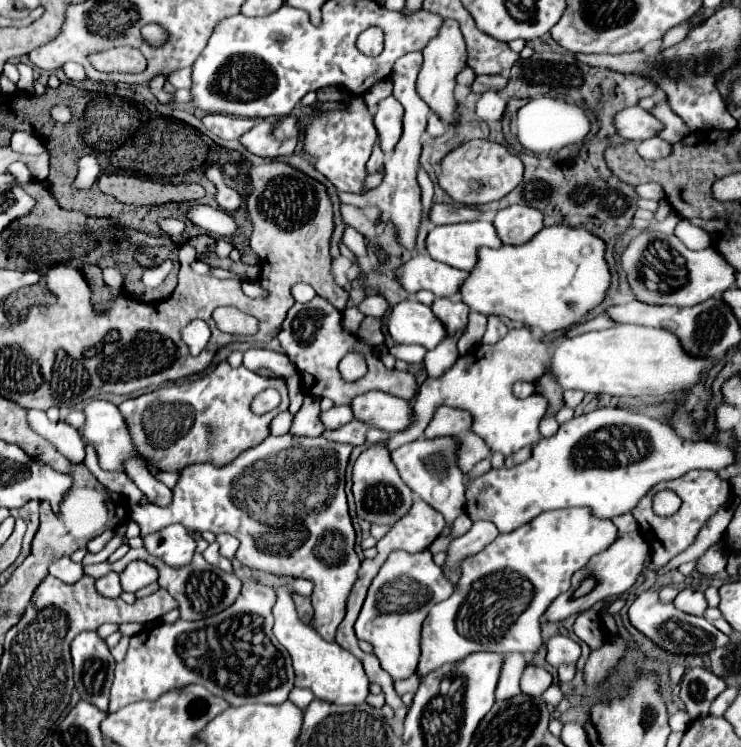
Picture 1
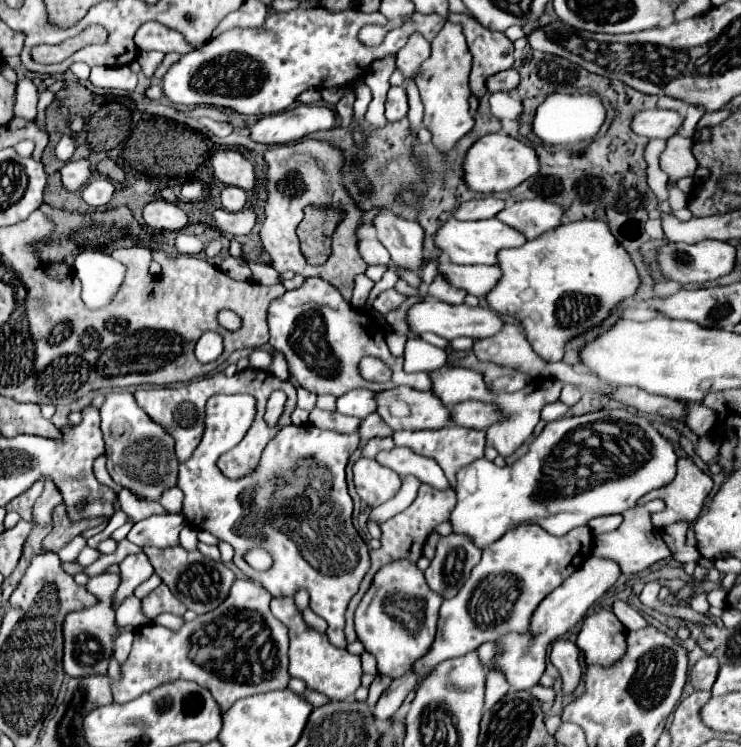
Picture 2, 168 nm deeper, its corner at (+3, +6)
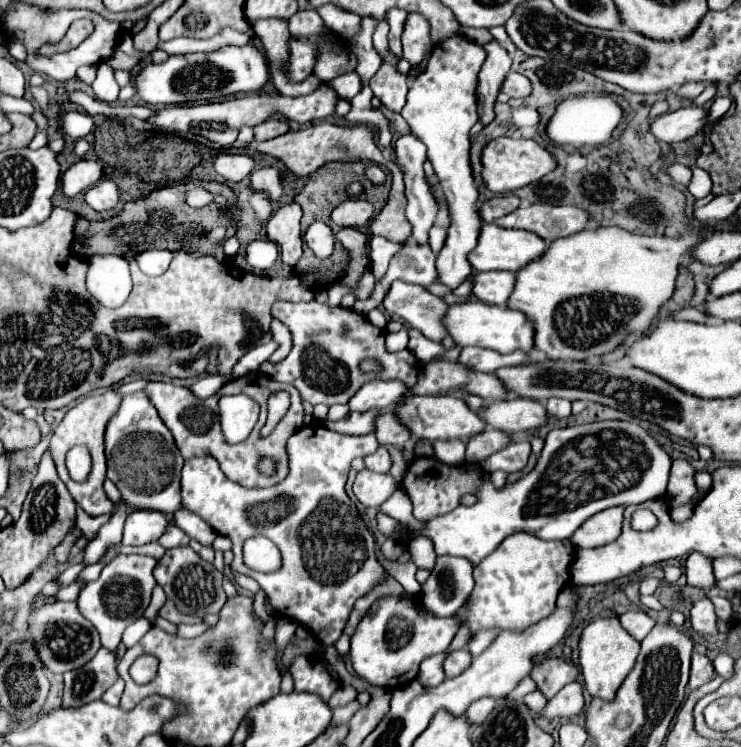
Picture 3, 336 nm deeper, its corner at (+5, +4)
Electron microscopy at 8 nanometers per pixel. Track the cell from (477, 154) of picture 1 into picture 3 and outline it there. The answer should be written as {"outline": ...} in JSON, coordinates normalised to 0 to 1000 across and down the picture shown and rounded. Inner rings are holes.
{"outline":[[[671,183],[655,194],[649,205],[649,221],[652,221],[649,237],[652,237],[655,250],[665,258],[687,258],[719,242],[727,242],[733,234],[746,229],[749,213],[725,189],[703,186],[703,183]]]}

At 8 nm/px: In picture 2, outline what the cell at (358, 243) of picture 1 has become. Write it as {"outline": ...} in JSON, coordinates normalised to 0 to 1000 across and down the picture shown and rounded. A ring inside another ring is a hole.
{"outline":[[[490,320],[484,323],[484,333],[498,355],[525,355],[525,339],[511,320]]]}

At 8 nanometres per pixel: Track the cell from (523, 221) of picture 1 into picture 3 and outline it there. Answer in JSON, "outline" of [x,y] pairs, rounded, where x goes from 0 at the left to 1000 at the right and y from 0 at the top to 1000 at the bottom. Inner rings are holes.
{"outline":[[[703,274],[692,285],[668,296],[673,304],[711,307],[735,325],[773,315],[792,304],[795,288],[771,274]]]}

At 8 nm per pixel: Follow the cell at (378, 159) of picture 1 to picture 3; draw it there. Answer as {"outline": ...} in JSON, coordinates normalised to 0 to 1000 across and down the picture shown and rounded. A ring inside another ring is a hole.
{"outline":[[[514,28],[503,44],[503,60],[506,60],[506,68],[511,71],[511,76],[517,79],[517,84],[528,84],[528,87],[536,87],[538,84],[538,76],[528,71],[525,66],[525,55],[522,55],[522,44],[525,44],[525,33],[520,28]]]}

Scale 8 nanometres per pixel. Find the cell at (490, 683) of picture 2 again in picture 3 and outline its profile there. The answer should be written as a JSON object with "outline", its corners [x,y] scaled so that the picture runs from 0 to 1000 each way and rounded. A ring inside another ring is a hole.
{"outline":[[[652,933],[652,936],[644,936],[644,938],[641,938],[641,941],[630,949],[630,963],[633,963],[633,968],[636,968],[638,973],[649,971],[649,968],[655,965],[655,960],[665,952],[668,938],[671,938],[671,936],[665,936],[665,933]]]}

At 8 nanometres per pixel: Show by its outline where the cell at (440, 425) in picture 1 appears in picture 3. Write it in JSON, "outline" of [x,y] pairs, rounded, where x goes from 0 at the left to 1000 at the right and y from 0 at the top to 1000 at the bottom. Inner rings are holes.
{"outline":[[[692,531],[684,537],[660,537],[649,561],[657,566],[657,572],[668,572],[690,582],[727,574],[738,566],[738,553],[730,537]]]}

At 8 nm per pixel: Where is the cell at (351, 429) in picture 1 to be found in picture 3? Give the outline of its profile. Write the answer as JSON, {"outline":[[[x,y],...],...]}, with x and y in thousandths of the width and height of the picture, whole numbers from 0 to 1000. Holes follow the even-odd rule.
{"outline":[[[517,550],[509,556],[506,582],[514,596],[533,596],[533,598],[547,598],[549,588],[555,588],[549,574],[536,564],[536,558],[528,550]]]}

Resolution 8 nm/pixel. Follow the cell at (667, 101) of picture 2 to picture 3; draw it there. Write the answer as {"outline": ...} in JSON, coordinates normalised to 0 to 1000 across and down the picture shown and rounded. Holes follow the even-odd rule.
{"outline":[[[927,111],[920,118],[918,118],[918,124],[915,129],[919,133],[937,133],[945,127],[951,119],[950,111]]]}

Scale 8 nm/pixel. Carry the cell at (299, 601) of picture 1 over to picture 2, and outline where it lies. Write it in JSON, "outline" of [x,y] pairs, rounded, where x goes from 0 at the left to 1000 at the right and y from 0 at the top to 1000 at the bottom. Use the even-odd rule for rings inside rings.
{"outline":[[[417,813],[409,818],[409,829],[412,829],[412,834],[414,834],[420,842],[428,842],[430,847],[436,847],[436,845],[441,842],[441,834],[439,834],[433,826],[428,826]]]}

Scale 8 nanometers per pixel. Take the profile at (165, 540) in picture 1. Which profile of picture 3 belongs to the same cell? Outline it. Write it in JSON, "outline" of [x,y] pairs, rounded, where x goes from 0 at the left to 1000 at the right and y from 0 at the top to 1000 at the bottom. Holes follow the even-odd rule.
{"outline":[[[182,684],[169,697],[166,730],[198,730],[215,724],[225,711],[228,695],[215,684]]]}

